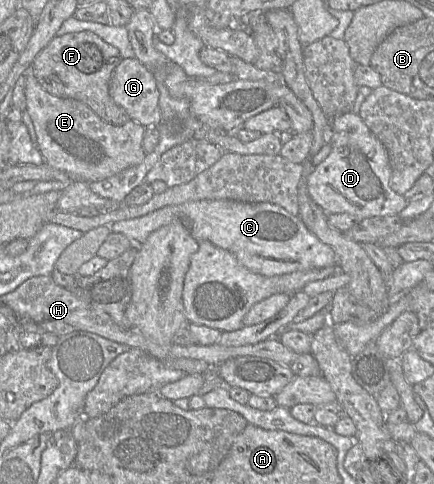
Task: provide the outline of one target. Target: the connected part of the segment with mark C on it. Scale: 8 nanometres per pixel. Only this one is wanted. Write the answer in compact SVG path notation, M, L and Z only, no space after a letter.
M231 200L189 201L115 222L110 228L112 232L124 234L133 244L140 246L152 232L173 221L183 222L196 241L209 241L229 251L243 267L262 276L273 277L298 270L338 266L334 250L311 233L299 217L268 202L251 204Z

